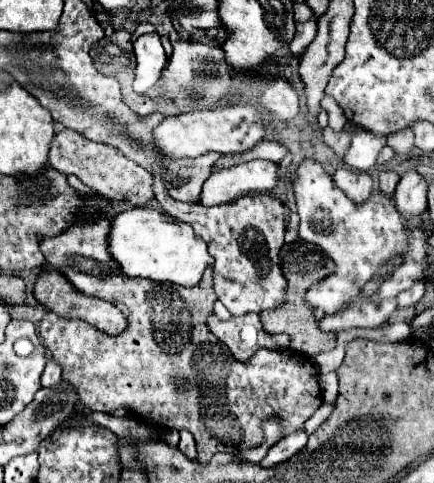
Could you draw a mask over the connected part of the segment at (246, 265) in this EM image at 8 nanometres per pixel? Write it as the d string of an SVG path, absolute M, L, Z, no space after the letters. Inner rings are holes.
M159 175L155 179L155 197L159 205L175 219L189 223L195 233L199 233L215 259L213 265L213 289L219 301L229 309L231 315L263 313L267 309L281 307L287 297L287 279L279 267L279 249L283 247L285 235L285 209L281 201L271 193L249 193L233 203L203 207L173 201Z

